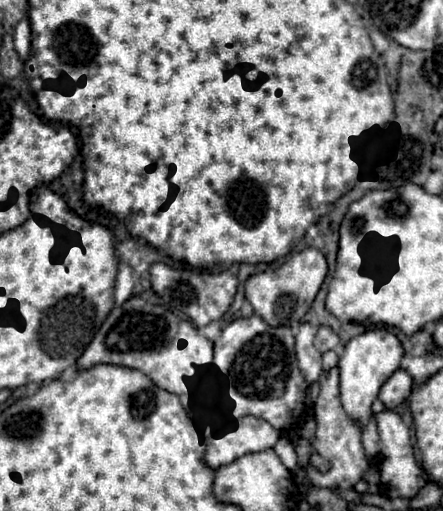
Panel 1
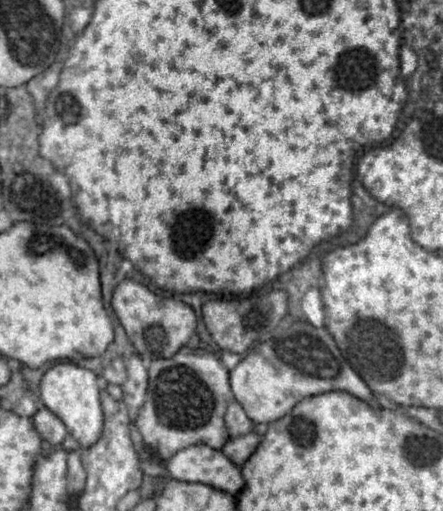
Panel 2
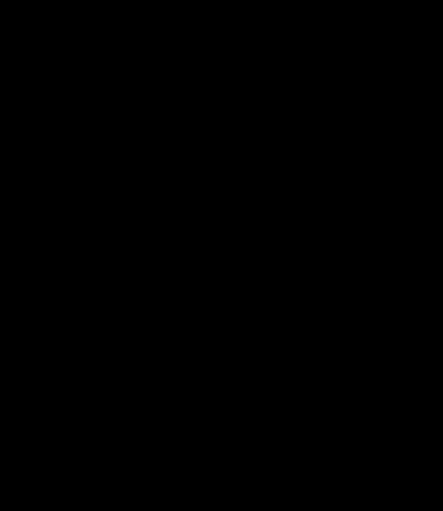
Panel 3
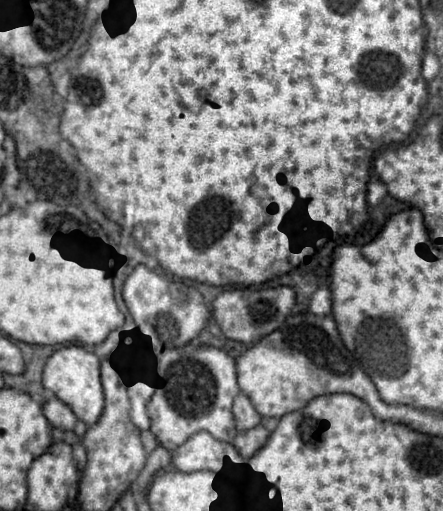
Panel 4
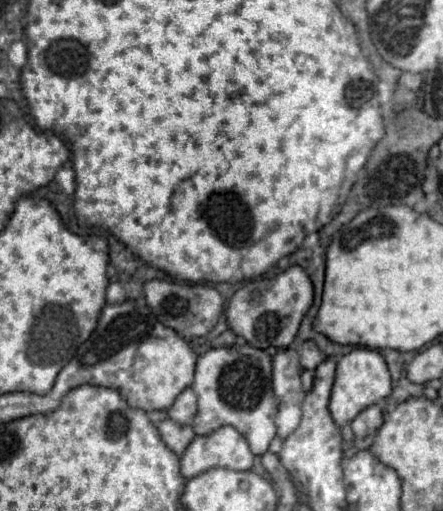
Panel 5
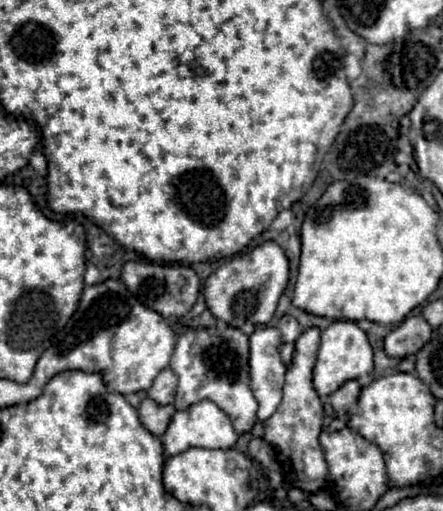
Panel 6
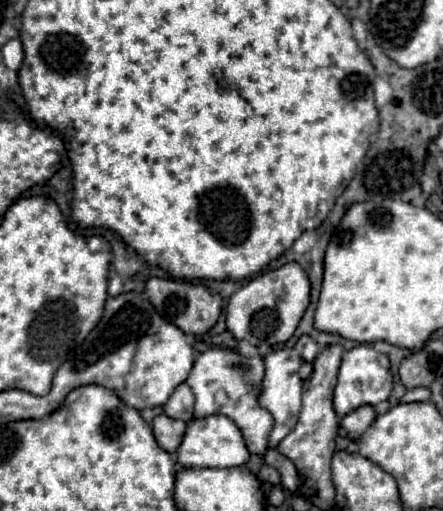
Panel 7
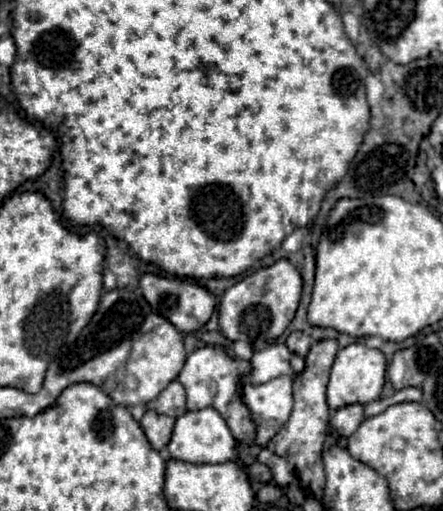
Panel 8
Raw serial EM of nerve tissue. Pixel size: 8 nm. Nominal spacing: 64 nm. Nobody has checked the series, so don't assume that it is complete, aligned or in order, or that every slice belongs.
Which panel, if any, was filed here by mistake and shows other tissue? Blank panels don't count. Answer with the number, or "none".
none

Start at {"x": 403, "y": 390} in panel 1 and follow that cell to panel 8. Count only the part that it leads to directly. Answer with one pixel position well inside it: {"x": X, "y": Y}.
{"x": 347, "y": 420}

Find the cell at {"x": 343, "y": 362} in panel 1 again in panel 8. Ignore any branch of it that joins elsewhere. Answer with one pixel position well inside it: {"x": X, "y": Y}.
{"x": 358, "y": 376}

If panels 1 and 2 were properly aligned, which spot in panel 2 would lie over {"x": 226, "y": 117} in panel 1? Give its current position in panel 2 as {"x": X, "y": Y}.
{"x": 205, "y": 148}

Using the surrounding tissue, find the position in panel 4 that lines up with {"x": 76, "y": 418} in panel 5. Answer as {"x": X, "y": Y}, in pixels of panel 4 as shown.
{"x": 354, "y": 427}

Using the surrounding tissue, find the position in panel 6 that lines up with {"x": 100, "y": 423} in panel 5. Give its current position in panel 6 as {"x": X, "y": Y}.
{"x": 83, "y": 408}

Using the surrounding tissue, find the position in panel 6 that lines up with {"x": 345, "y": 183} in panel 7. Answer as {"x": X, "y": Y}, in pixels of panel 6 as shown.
{"x": 318, "y": 159}

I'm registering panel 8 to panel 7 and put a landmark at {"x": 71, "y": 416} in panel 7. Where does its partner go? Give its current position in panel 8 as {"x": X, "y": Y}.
{"x": 64, "y": 414}

